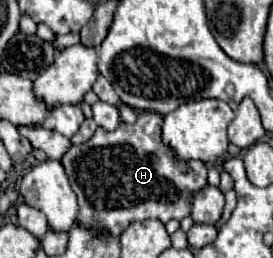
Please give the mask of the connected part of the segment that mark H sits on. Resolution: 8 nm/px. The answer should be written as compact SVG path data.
M146 110L138 112L134 124L122 122L116 130L98 128L88 142L68 148L60 162L78 196L80 226L120 236L136 220L156 218L166 224L172 218L182 220L190 216L196 190L208 184L206 166L198 160L180 160L162 144L160 128L162 116Z

